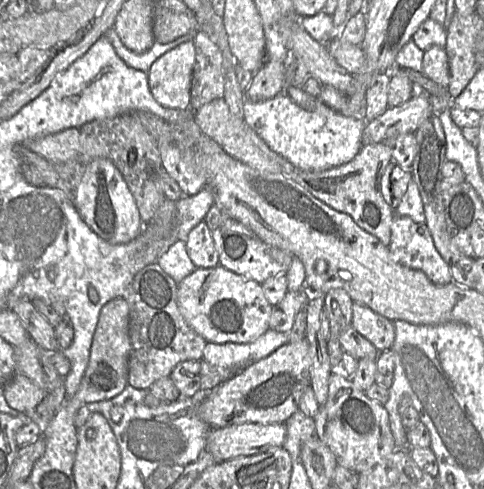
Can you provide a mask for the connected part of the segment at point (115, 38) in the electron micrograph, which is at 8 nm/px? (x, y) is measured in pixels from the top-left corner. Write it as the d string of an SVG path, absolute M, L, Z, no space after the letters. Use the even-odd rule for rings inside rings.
M110 28L104 34L109 41L111 42L112 46L115 49L117 55L131 68L136 70L145 72L148 74L151 66L153 63L164 55L166 52L172 50L173 48L177 47L178 45L193 40L195 37L194 33L189 33L184 36L177 38L176 40L162 44L159 42L154 42L149 50L145 53L137 54L129 50L120 40L119 36L117 35L114 28Z

